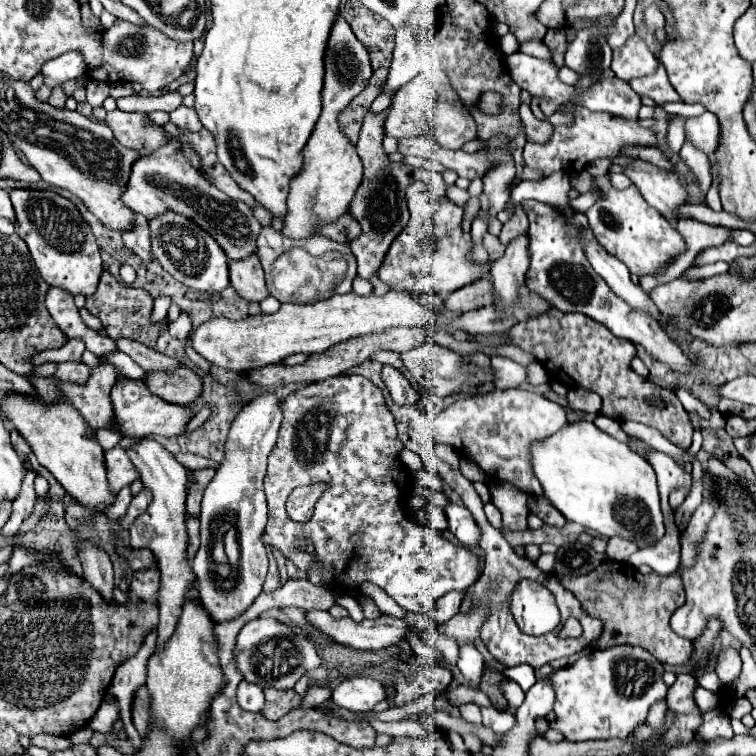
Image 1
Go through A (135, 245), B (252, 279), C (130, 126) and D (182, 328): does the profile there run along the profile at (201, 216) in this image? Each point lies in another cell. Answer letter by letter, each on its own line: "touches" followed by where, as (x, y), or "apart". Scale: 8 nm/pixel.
A: touches (142, 215)
B: touches (242, 259)
C: touches (153, 150)
D: apart

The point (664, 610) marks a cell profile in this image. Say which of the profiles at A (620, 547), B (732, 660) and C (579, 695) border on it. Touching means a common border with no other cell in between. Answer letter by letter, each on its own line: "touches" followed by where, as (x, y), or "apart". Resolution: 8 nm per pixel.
A: touches (616, 560)
B: apart
C: touches (630, 645)

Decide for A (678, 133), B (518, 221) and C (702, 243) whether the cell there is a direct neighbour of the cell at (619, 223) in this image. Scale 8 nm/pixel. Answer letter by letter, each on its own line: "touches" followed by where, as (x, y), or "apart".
A: apart
B: apart
C: touches (677, 258)

